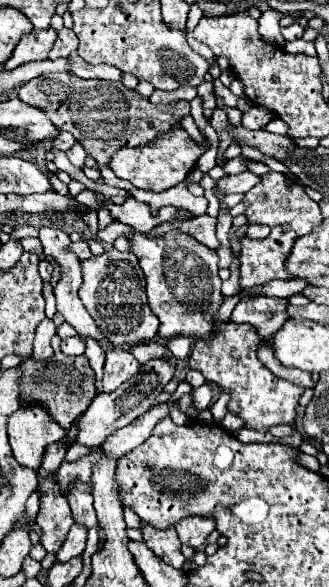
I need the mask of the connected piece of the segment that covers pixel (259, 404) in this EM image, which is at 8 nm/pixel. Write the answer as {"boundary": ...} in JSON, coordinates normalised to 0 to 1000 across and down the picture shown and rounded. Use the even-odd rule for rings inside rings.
{"boundary":[[[687,549],[669,555],[657,576],[596,579],[571,610],[571,624],[608,630],[632,651],[657,651],[675,664],[699,668],[693,702],[742,716],[754,733],[778,733],[809,739],[827,726],[888,722],[900,712],[906,681],[924,668],[918,658],[900,658],[875,647],[839,644],[784,610],[778,589],[796,579],[760,552],[711,552]]]}

